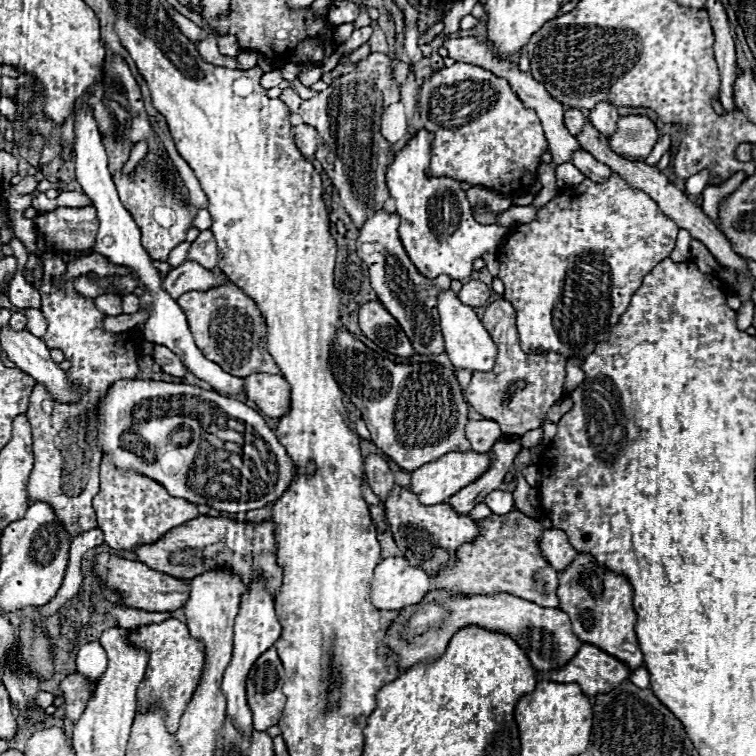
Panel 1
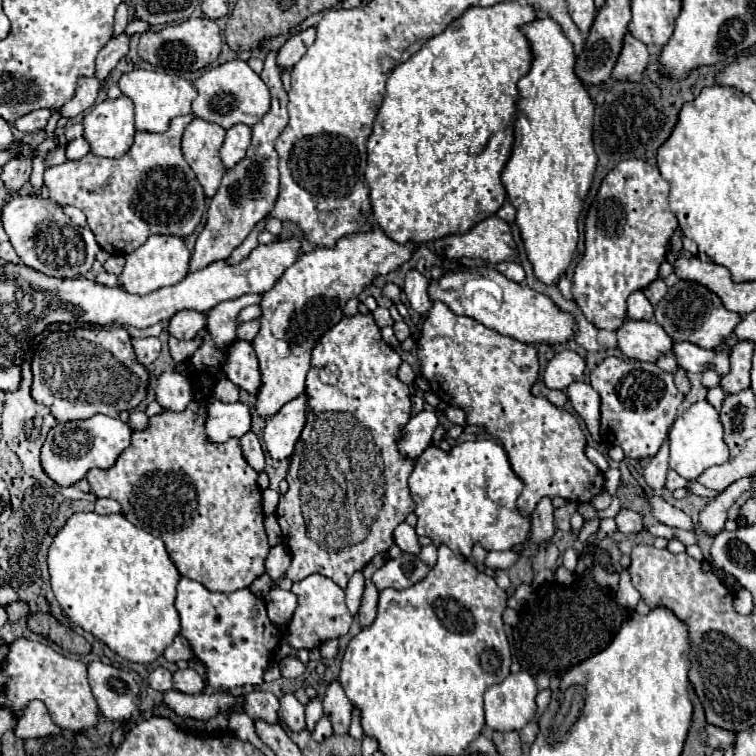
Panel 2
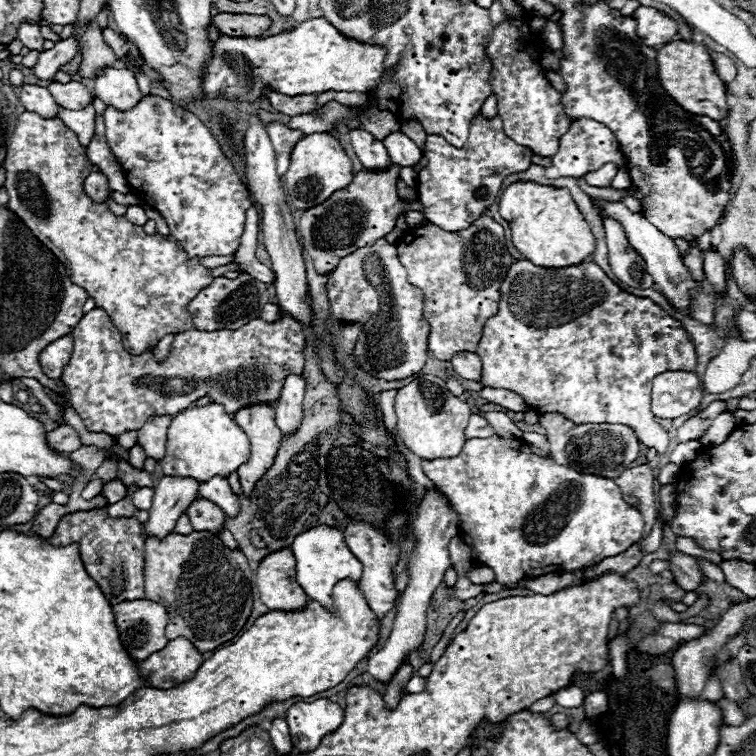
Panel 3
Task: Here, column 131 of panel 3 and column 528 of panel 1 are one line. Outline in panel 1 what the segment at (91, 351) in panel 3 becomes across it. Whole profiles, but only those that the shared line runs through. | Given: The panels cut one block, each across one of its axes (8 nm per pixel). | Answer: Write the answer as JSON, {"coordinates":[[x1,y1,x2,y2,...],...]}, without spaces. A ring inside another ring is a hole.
{"coordinates":[[506,300,492,302,484,312,482,324,498,348,498,358,492,372,472,372,472,380,464,390,468,404,472,404,482,416,498,420,502,434,522,436,528,430,540,428,548,408,564,394,566,358,556,352,522,352,518,344,514,308]]}

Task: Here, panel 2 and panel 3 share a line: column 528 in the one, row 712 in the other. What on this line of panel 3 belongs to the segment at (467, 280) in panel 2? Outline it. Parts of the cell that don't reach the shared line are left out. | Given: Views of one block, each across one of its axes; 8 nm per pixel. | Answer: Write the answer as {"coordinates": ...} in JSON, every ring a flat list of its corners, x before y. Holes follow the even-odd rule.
{"coordinates":[[328,698,296,702,288,708,286,722,296,752,312,752,326,734,332,734,344,720,344,712]]}

